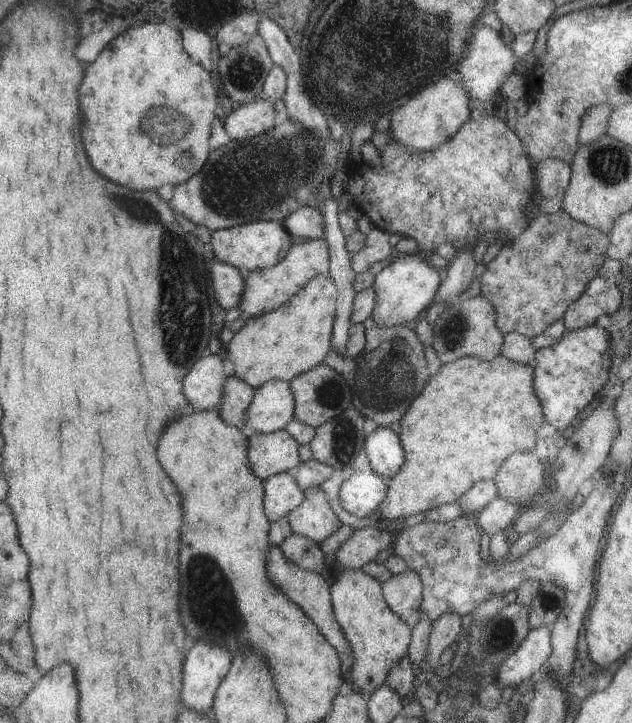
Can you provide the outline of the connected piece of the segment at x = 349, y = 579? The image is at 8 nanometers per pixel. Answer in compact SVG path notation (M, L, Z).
M341 570L337 580L329 588L329 596L335 620L349 644L353 658L353 666L349 668L347 678L343 678L341 692L363 694L365 698L369 698L377 688L385 684L401 698L403 704L407 704L415 690L415 676L411 674L411 660L407 658L411 628L383 600L381 582L361 570Z

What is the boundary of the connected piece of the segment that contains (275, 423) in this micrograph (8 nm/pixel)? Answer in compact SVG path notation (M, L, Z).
M271 380L255 388L255 394L243 416L243 430L249 434L271 434L283 430L293 416L293 394L289 382Z

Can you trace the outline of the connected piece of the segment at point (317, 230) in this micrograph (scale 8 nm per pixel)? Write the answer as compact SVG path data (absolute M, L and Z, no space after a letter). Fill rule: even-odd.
M313 202L301 206L299 210L291 212L287 218L277 222L281 222L281 226L289 232L289 236L297 240L319 240L323 236L321 212L315 208Z

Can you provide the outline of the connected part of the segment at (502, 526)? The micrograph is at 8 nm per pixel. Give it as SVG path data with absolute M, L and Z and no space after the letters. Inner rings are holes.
M497 496L479 514L475 514L477 524L479 524L481 532L487 532L489 536L507 532L509 524L513 522L513 518L519 514L521 508L523 506L519 502L511 502L511 500L505 500L503 496Z

